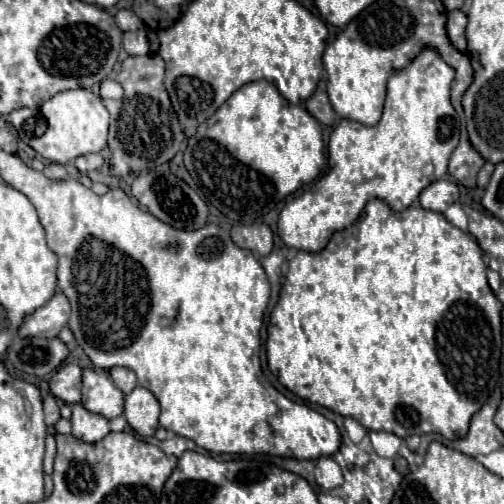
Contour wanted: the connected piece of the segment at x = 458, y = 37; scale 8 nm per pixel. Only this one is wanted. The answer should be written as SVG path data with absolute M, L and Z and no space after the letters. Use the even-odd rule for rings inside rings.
M456 8L448 12L448 22L446 22L446 30L448 30L448 38L454 44L454 48L458 48L460 52L466 50L466 38L464 38L464 30L466 30L468 18L464 14L464 10Z

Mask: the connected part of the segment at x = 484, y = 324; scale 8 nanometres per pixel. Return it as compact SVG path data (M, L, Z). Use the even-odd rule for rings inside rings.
M376 198L366 204L360 218L352 226L334 232L324 250L320 252L298 250L298 254L290 260L286 282L270 314L268 340L266 340L268 368L296 396L312 404L320 404L336 414L350 416L358 420L366 430L386 430L400 438L412 434L438 432L448 440L456 440L466 436L472 414L480 410L480 406L486 402L492 388L496 386L498 356L500 356L500 310L502 304L488 286L486 262L482 260L482 250L474 240L474 236L452 226L440 212L414 206L406 208L404 212L394 212L384 200Z

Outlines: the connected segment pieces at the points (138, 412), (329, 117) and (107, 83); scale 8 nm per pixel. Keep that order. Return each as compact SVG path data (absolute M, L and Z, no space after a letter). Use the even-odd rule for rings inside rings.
M136 386L134 392L126 396L124 416L126 416L128 424L140 436L154 436L154 432L158 428L160 404L150 390L146 390L142 386Z
M322 80L316 88L316 92L306 100L306 110L322 124L334 124L334 110L330 106L330 100L328 100L328 94L326 94L326 82Z
M104 80L100 84L100 96L102 98L118 98L120 96L120 84L116 80Z

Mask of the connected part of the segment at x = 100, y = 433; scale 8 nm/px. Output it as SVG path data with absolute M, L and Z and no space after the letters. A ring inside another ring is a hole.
M80 402L72 406L72 436L80 442L98 442L110 432L110 422L104 416L88 412Z

